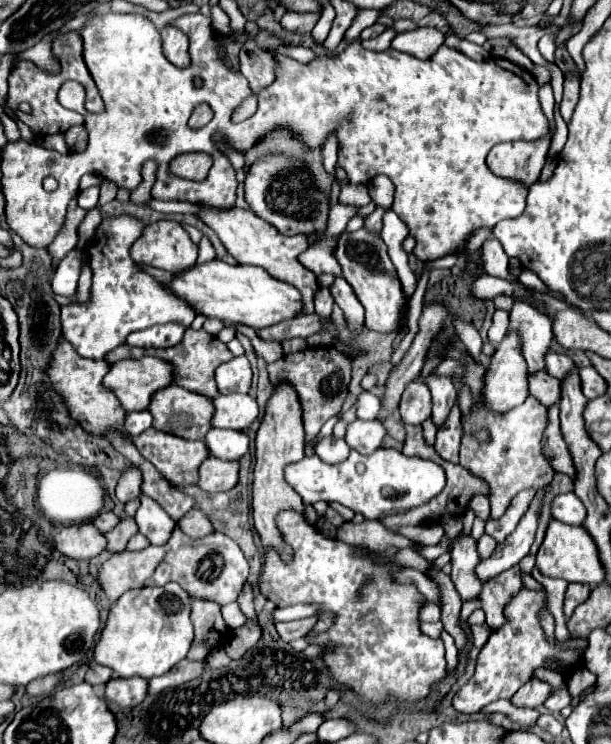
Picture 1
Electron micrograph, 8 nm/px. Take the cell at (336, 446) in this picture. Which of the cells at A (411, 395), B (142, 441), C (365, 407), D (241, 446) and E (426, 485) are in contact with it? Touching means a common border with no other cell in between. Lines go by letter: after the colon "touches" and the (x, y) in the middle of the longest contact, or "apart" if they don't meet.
A: apart
B: apart
C: apart
D: apart
E: touches (330, 463)

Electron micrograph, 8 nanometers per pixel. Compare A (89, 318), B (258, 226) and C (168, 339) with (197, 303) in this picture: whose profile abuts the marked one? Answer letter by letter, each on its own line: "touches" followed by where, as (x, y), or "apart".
A: touches (180, 298)
B: touches (276, 279)
C: apart

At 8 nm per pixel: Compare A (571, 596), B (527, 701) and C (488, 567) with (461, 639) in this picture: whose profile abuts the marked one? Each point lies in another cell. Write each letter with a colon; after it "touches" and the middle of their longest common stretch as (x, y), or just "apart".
A: apart
B: apart
C: apart

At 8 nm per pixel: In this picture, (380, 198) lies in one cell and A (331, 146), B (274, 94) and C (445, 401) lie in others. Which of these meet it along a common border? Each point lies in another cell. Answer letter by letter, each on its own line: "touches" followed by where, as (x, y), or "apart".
A: apart
B: touches (391, 181)
C: apart

